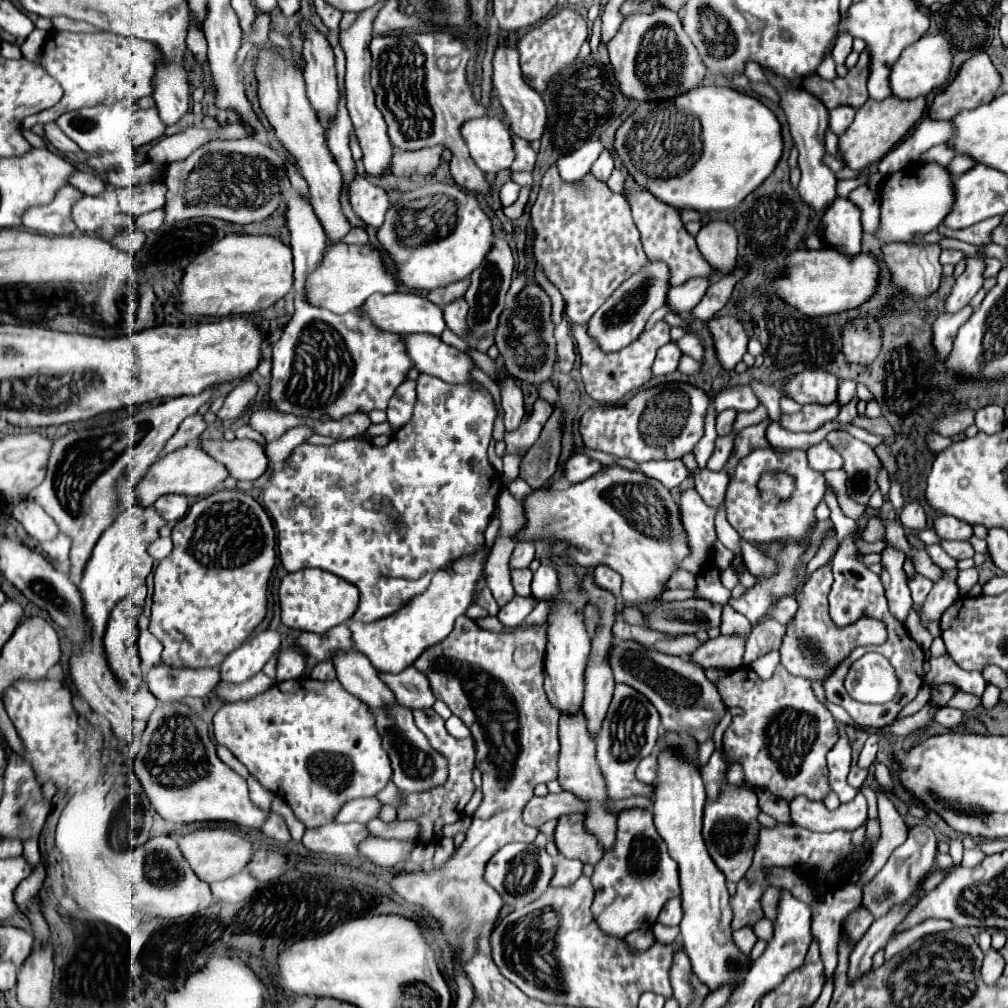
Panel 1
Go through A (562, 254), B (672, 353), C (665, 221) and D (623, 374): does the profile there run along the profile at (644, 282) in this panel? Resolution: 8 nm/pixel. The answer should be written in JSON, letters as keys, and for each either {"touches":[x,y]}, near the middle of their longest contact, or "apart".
{"A":{"touches":[616,289]},"B":"apart","C":{"touches":[666,268]},"D":{"touches":[603,350]}}

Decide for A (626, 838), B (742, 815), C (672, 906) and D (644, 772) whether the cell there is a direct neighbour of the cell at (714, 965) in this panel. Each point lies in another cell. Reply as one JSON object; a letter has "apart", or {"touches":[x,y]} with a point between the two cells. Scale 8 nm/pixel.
{"A":{"touches":[667,850]},"B":{"touches":[713,860]},"C":{"touches":[682,910]},"D":{"touches":[657,767]}}

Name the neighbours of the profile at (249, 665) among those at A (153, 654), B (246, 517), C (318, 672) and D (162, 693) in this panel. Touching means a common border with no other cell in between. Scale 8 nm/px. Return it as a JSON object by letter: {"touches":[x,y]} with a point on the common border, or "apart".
{"A":"apart","B":{"touches":[234,649]},"C":"apart","D":{"touches":[219,674]}}

